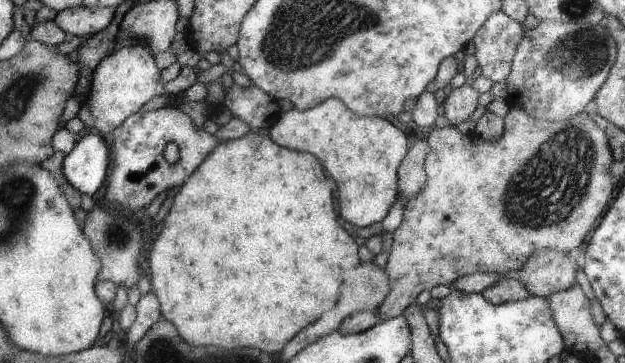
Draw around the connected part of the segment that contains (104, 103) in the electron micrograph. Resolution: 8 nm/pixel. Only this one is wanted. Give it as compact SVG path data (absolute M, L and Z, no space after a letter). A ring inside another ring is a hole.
M136 42L120 43L95 70L92 86L94 94L89 94L87 106L93 118L87 118L85 124L95 128L101 135L114 134L129 114L135 114L149 98L165 94L165 84L159 76L159 70L153 62L153 56Z

